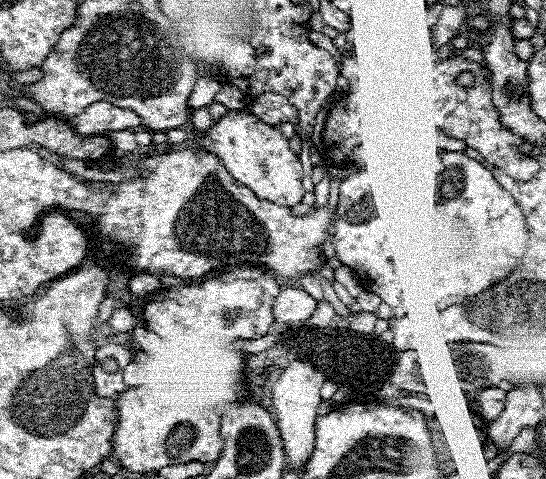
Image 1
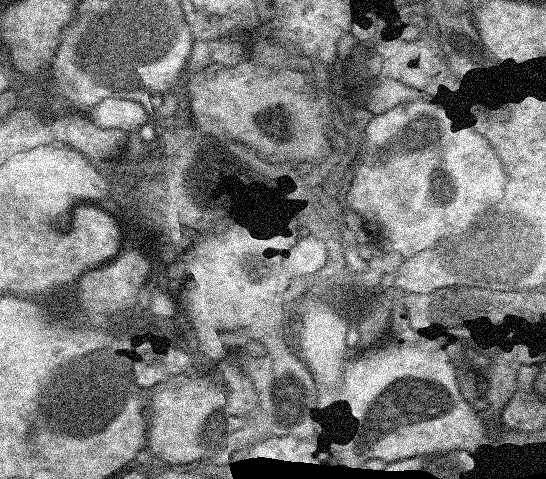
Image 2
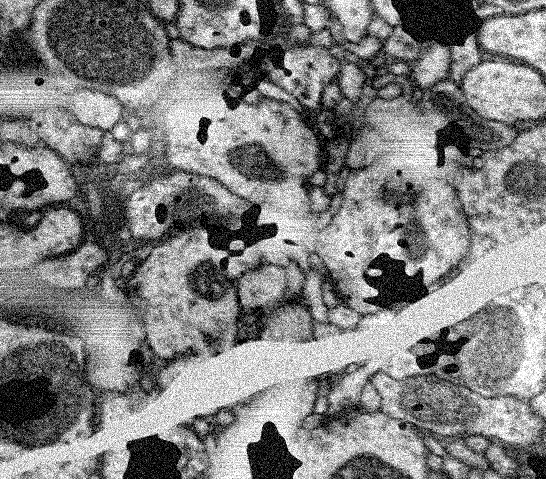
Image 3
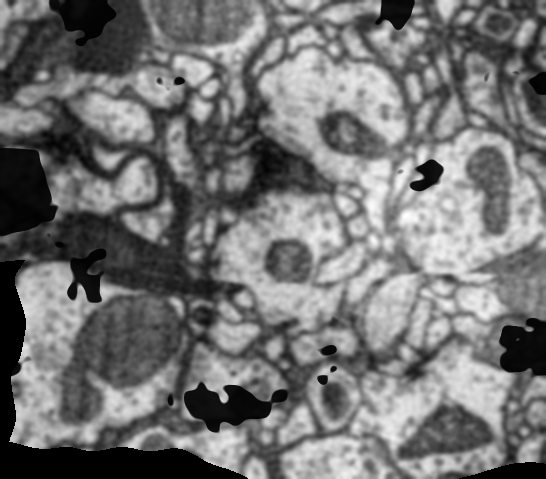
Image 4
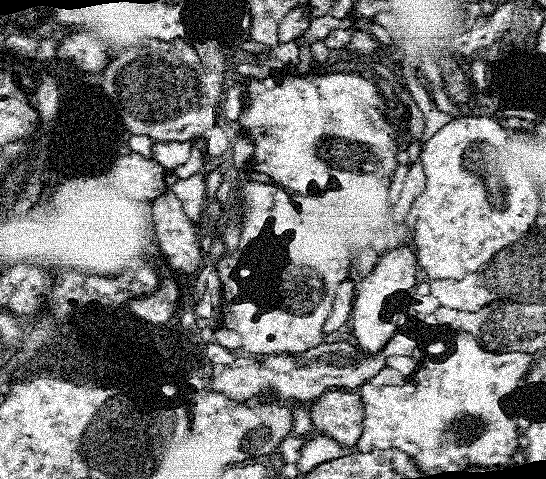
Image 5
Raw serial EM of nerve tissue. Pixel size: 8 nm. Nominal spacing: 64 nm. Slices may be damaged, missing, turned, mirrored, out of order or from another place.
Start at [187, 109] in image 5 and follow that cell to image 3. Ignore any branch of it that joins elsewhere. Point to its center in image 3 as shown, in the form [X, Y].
[104, 37]

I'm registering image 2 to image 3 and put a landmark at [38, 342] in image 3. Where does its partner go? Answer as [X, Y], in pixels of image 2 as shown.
[86, 351]

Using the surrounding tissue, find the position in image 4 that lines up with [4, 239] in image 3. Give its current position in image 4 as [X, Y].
[84, 183]

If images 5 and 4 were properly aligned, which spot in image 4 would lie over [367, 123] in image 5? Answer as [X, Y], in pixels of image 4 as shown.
[387, 111]

